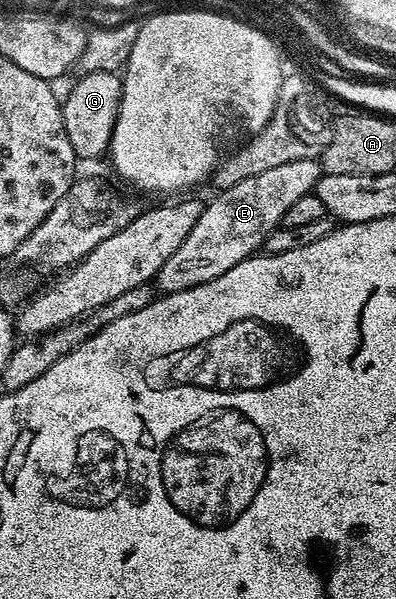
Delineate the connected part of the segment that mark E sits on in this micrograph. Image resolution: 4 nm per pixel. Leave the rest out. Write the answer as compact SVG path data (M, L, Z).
M319 159L289 161L265 173L257 173L257 177L245 177L245 181L233 185L233 189L218 192L214 196L216 199L204 206L189 237L181 241L181 249L161 265L157 276L158 290L172 295L193 289L221 277L221 273L233 269L233 265L251 258L262 248L267 234L282 224L286 211L299 198L314 192L320 174Z

